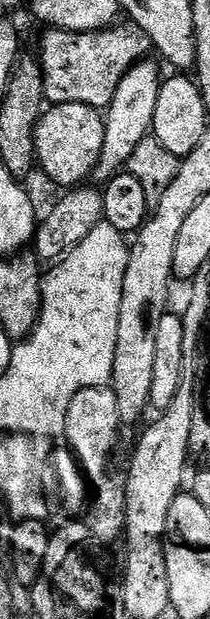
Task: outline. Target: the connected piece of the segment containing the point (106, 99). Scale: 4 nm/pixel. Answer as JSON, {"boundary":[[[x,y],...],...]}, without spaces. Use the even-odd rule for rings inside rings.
{"boundary":[[[121,22],[111,28],[103,28],[95,32],[64,32],[61,28],[49,28],[41,40],[39,59],[45,71],[45,98],[50,105],[86,104],[98,110],[108,109],[115,98],[115,90],[119,90],[119,82],[136,64],[146,59],[148,52],[154,51],[151,38],[143,34],[143,30],[132,22]]]}

